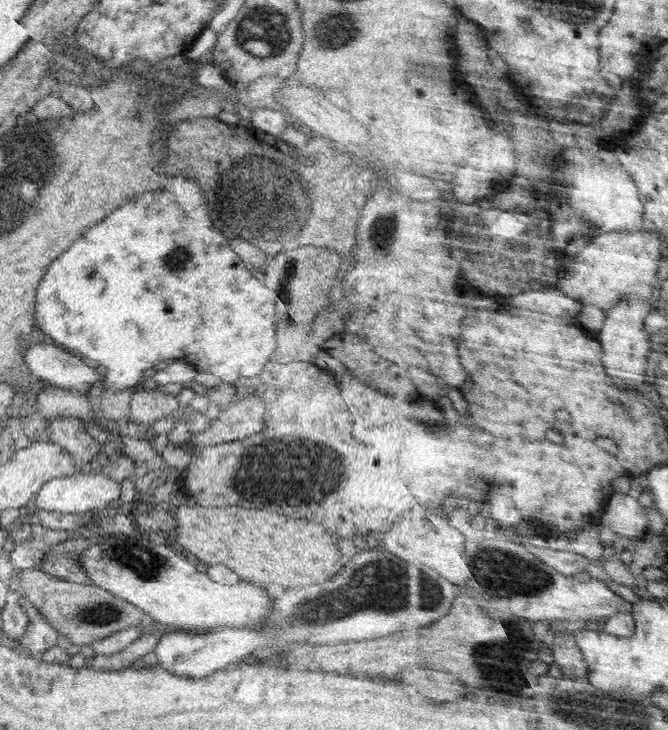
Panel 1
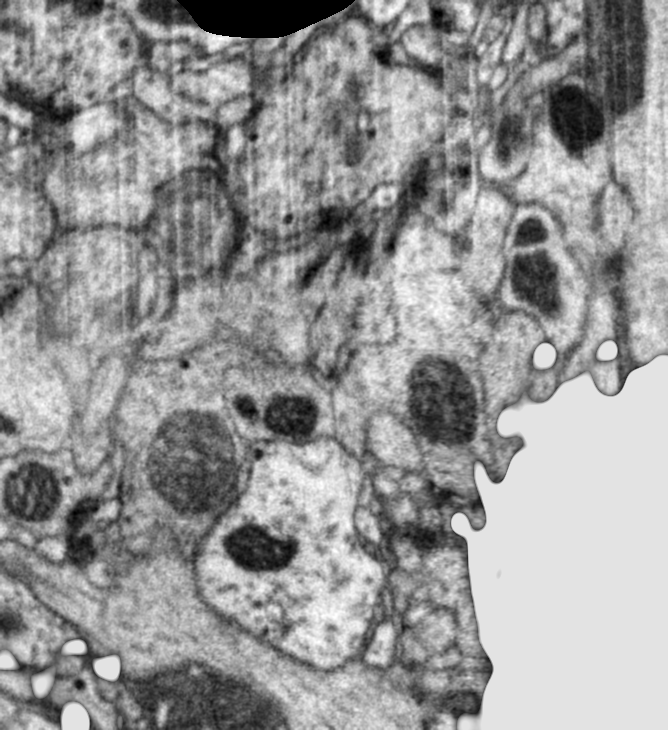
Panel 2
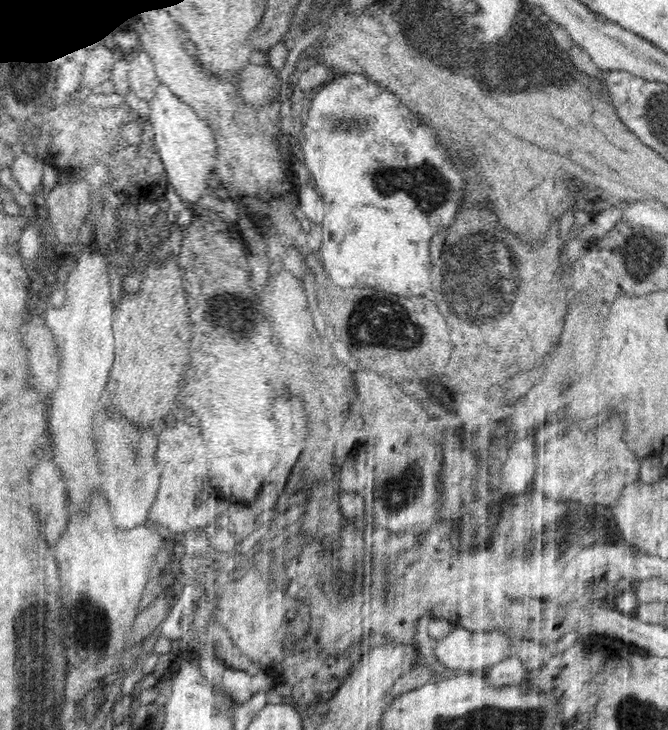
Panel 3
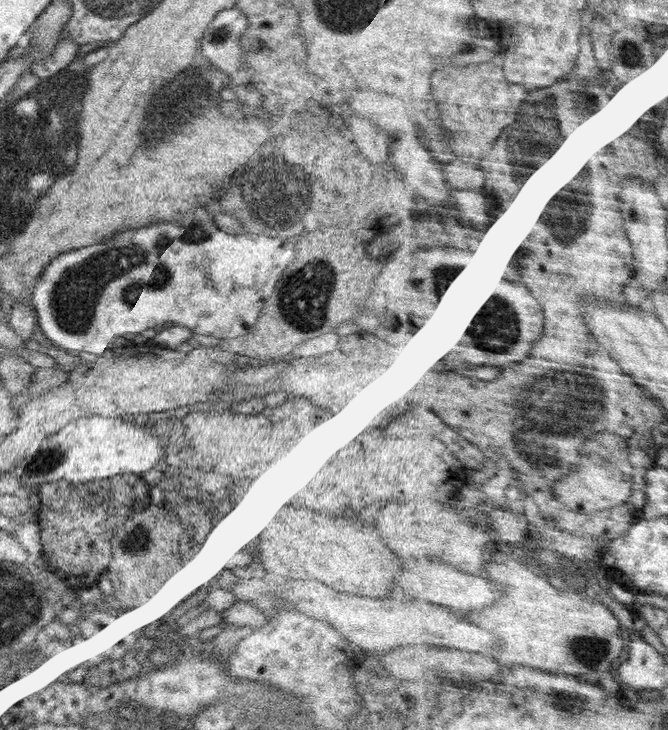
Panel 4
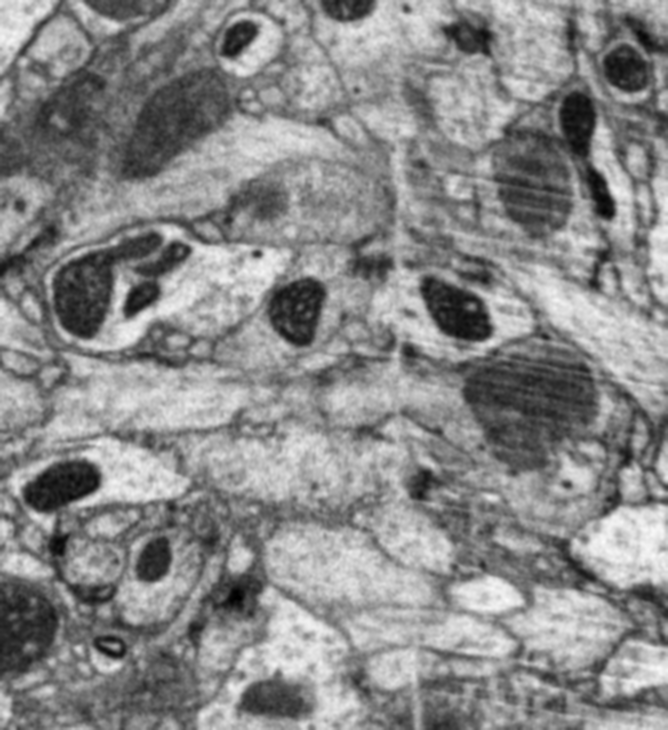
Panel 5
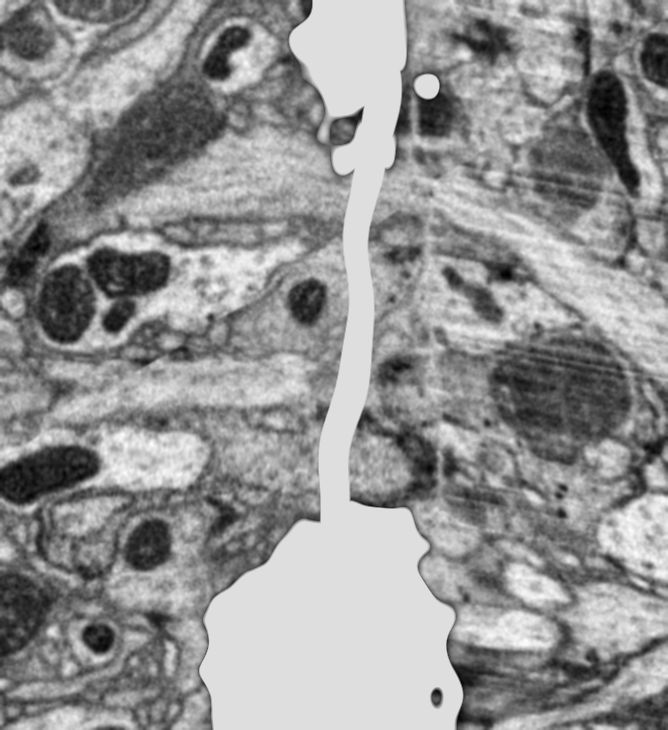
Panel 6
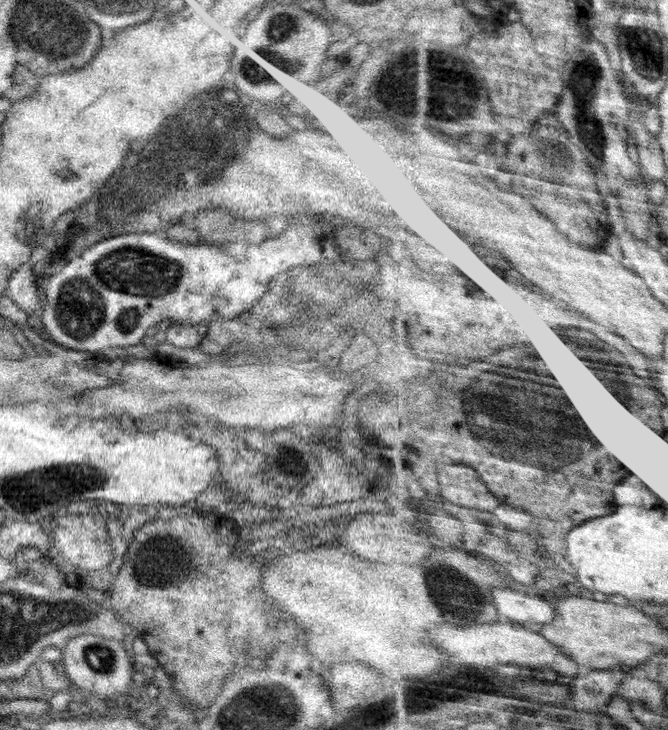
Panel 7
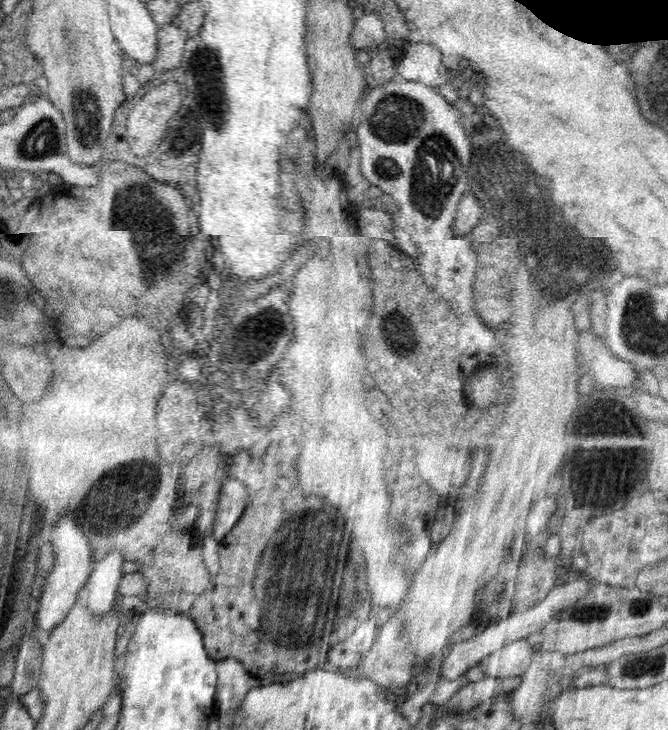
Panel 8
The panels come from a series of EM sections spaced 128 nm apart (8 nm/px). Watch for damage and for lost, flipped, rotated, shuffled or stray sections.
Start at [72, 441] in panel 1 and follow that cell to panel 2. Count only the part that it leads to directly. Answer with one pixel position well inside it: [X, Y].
[438, 630]

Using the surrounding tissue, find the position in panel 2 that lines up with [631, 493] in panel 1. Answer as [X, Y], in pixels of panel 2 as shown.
[404, 40]

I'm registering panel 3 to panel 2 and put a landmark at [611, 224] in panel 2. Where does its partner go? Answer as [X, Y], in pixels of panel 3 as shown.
[51, 493]

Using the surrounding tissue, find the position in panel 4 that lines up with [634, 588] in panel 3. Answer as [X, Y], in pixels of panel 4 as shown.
[600, 84]

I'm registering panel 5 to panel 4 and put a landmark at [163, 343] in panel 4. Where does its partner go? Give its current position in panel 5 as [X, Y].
[155, 362]

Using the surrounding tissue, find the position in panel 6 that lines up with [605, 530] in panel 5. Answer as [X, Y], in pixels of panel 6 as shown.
[633, 525]

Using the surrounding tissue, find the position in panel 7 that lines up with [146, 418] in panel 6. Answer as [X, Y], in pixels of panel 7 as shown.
[140, 432]

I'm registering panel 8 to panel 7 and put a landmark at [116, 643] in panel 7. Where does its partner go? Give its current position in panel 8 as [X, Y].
[58, 153]

